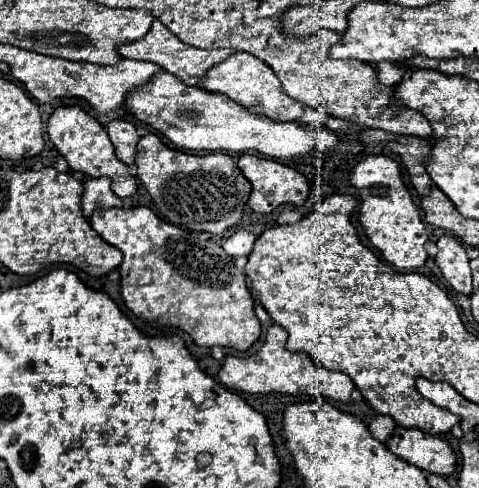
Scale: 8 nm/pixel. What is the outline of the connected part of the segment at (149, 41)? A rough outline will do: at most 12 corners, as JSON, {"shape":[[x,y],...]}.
{"shape":[[161,21],[123,43],[125,59],[151,61],[185,85],[197,85],[231,49],[181,43]]}

